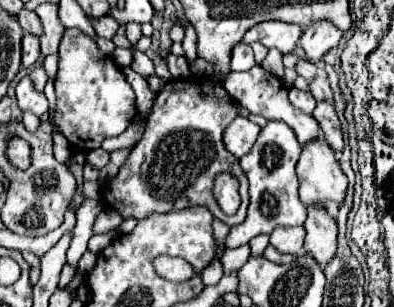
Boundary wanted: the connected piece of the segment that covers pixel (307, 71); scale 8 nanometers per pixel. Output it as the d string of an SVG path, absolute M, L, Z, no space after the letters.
M301 59L299 63L297 63L297 69L295 69L301 77L305 77L307 81L311 79L311 77L317 77L317 67L311 63L311 61L307 61L307 59Z

